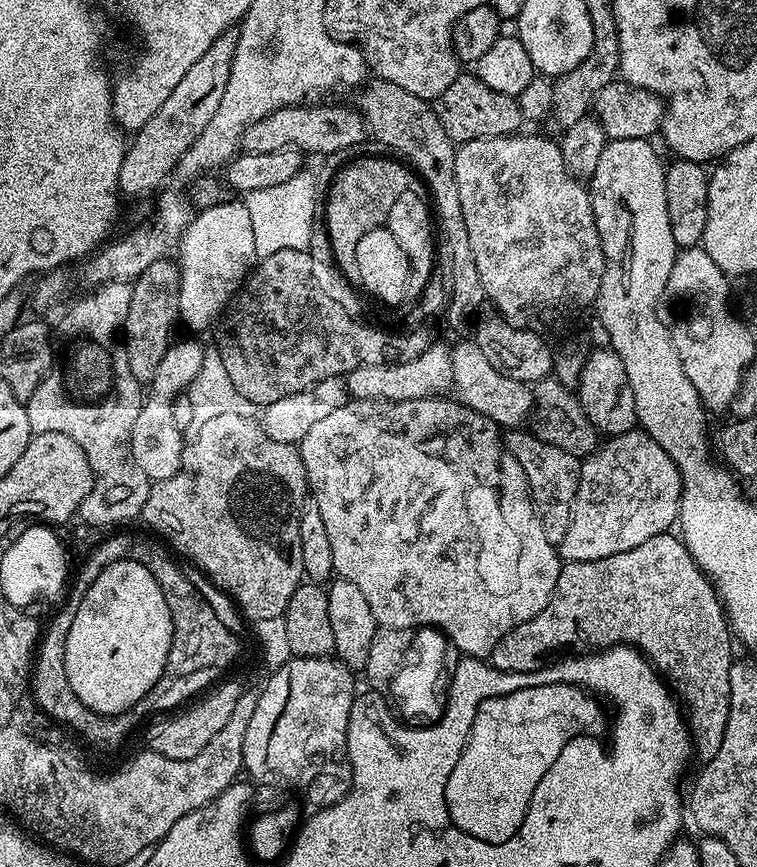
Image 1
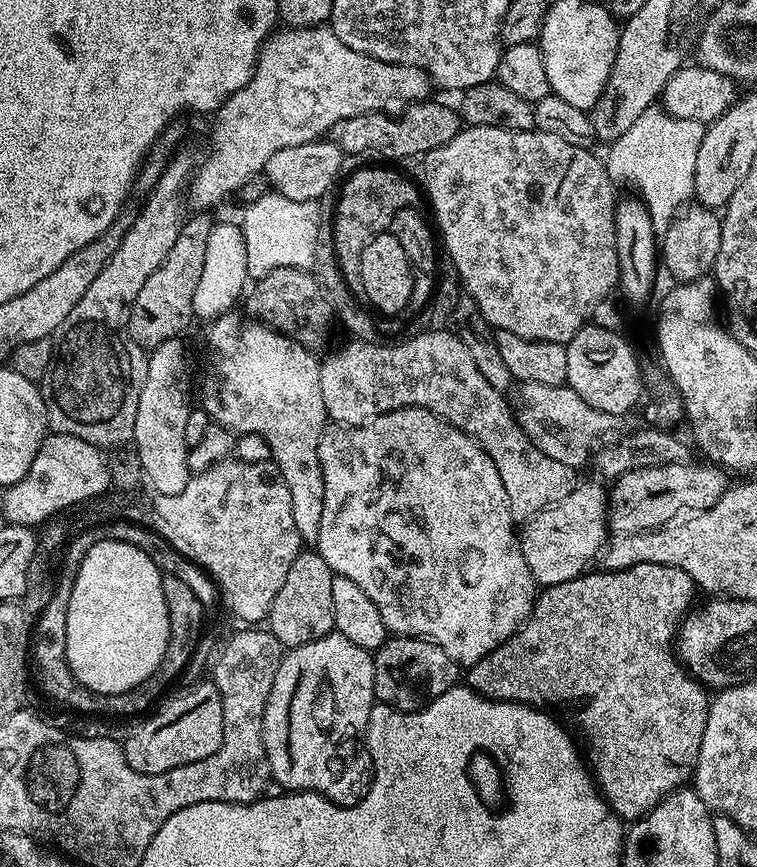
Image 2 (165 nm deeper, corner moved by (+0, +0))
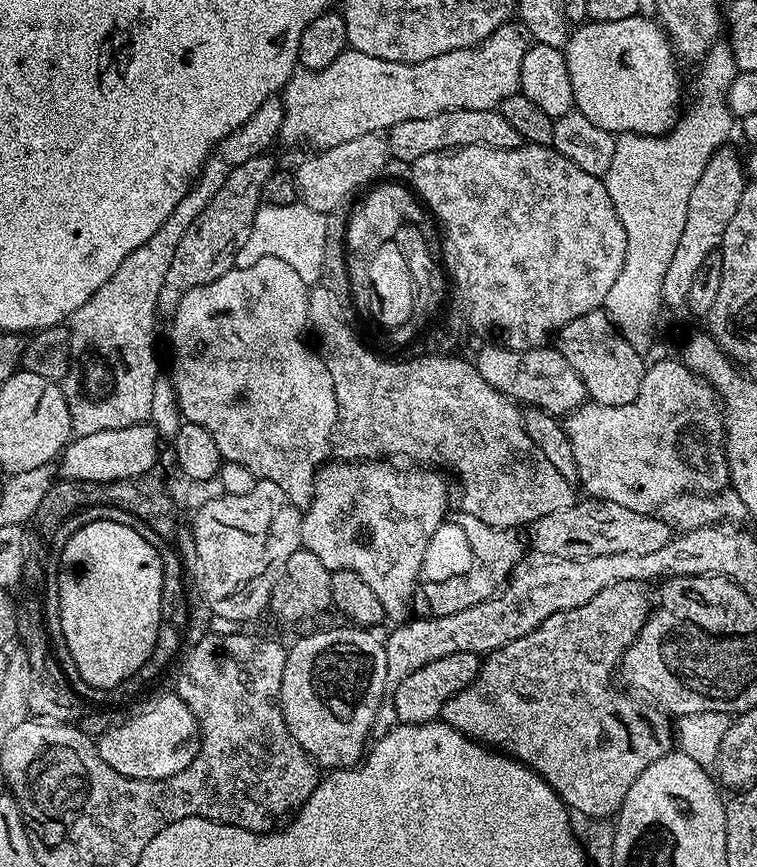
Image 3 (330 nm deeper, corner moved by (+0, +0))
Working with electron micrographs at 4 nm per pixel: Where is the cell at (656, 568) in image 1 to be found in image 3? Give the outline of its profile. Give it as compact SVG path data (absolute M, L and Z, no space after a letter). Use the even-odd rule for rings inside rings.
M638 580L614 582L614 586L594 594L590 602L574 606L574 610L550 614L530 634L487 653L476 680L446 701L439 719L533 768L573 813L592 816L588 818L596 822L615 817L626 798L626 790L634 786L634 778L650 762L658 762L658 758L674 748L674 728L671 723L668 725L669 717L663 711L656 710L648 717L630 697L612 689L612 671L621 667L625 652L648 621L650 600L648 604L644 588L647 587Z

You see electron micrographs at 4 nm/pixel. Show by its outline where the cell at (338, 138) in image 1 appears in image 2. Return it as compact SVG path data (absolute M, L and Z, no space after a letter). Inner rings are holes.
M429 98L421 100L419 104L409 104L399 114L371 112L346 118L331 128L330 138L349 157L365 156L368 162L396 162L392 160L423 157L425 152L450 142L461 127L460 113L453 105L451 108L448 104L439 104L435 98Z

